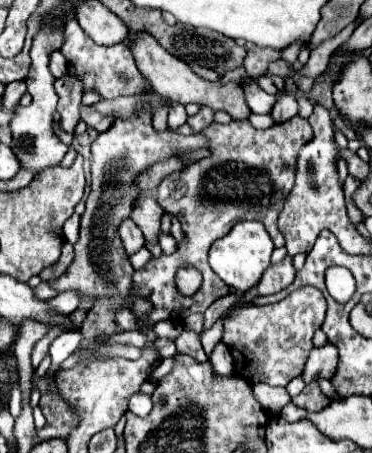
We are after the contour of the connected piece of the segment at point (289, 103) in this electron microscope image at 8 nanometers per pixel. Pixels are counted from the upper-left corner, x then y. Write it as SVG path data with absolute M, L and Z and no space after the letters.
M282 94L280 98L278 98L278 102L276 102L276 106L272 108L272 112L270 112L270 116L272 116L272 120L274 120L274 124L282 124L282 122L286 122L286 120L290 120L292 116L296 116L298 114L298 104L296 104L296 98L292 96L292 94Z

